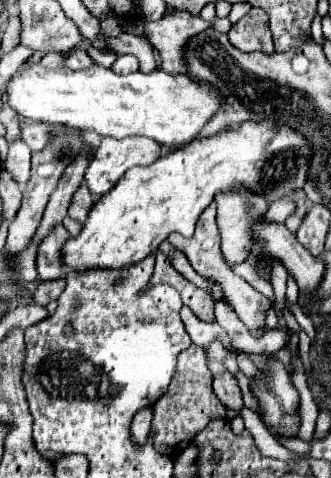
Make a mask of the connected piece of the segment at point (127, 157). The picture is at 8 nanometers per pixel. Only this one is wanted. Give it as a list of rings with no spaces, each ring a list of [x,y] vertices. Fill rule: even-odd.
[[[147,137],[103,139],[85,171],[85,181],[91,195],[105,195],[127,169],[135,165],[145,167],[157,161],[159,155],[161,145]]]

